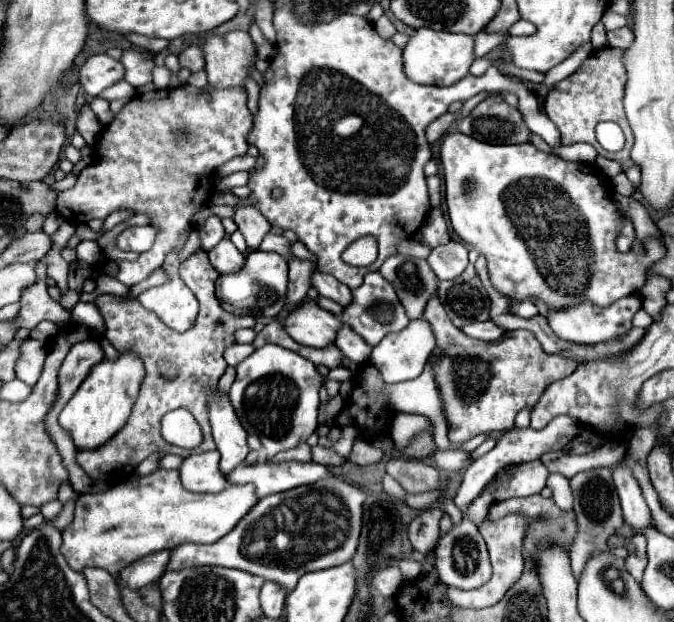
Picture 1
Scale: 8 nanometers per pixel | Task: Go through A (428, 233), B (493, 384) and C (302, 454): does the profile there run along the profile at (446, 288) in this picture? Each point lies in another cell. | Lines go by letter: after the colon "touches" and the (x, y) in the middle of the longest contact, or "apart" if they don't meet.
A: apart
B: touches (447, 313)
C: apart

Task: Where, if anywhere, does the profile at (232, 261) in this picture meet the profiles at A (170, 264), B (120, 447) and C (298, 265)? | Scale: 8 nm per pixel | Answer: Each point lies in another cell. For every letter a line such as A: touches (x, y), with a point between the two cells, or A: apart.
A: apart
B: touches (212, 264)
C: apart

